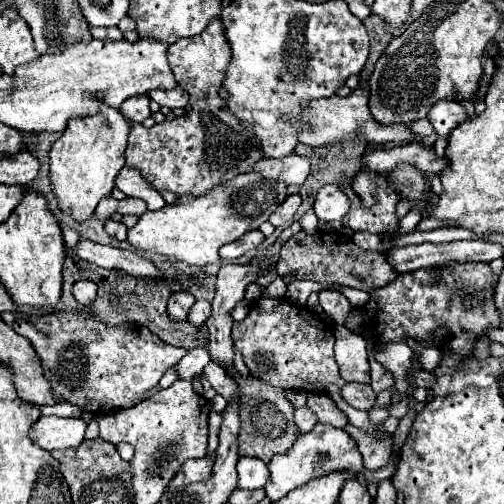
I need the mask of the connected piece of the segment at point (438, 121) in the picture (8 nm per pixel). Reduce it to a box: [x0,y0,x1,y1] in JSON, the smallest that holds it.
[428,101,468,158]

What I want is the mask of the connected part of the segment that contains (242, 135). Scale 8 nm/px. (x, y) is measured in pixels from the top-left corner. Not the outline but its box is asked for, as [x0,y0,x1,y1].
[126,17,262,197]

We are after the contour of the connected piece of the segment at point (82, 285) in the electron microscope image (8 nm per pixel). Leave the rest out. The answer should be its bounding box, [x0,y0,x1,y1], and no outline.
[74,281,96,305]

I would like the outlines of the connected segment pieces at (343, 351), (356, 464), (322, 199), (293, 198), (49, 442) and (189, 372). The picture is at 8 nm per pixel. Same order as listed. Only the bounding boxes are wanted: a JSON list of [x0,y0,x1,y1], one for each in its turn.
[[334,325,370,383],[264,423,364,501],[314,185,350,221],[270,193,302,227],[32,417,86,451],[176,349,210,381]]

